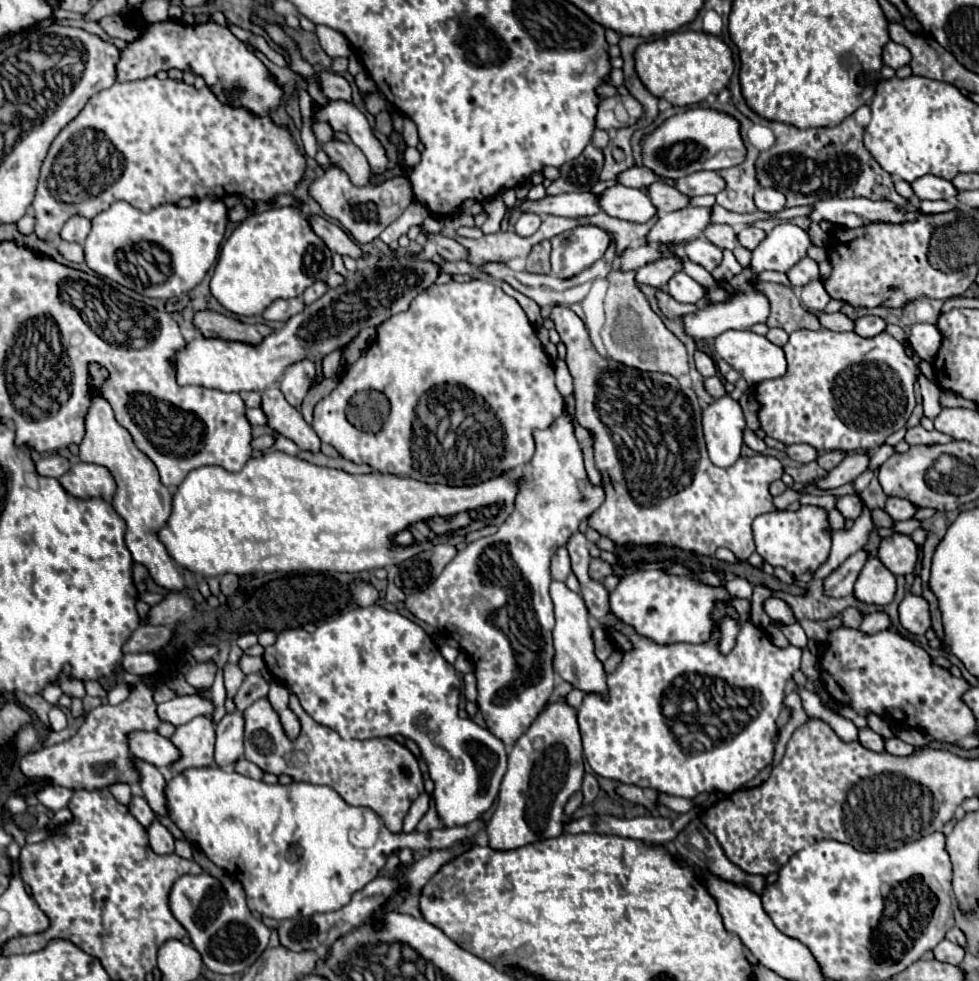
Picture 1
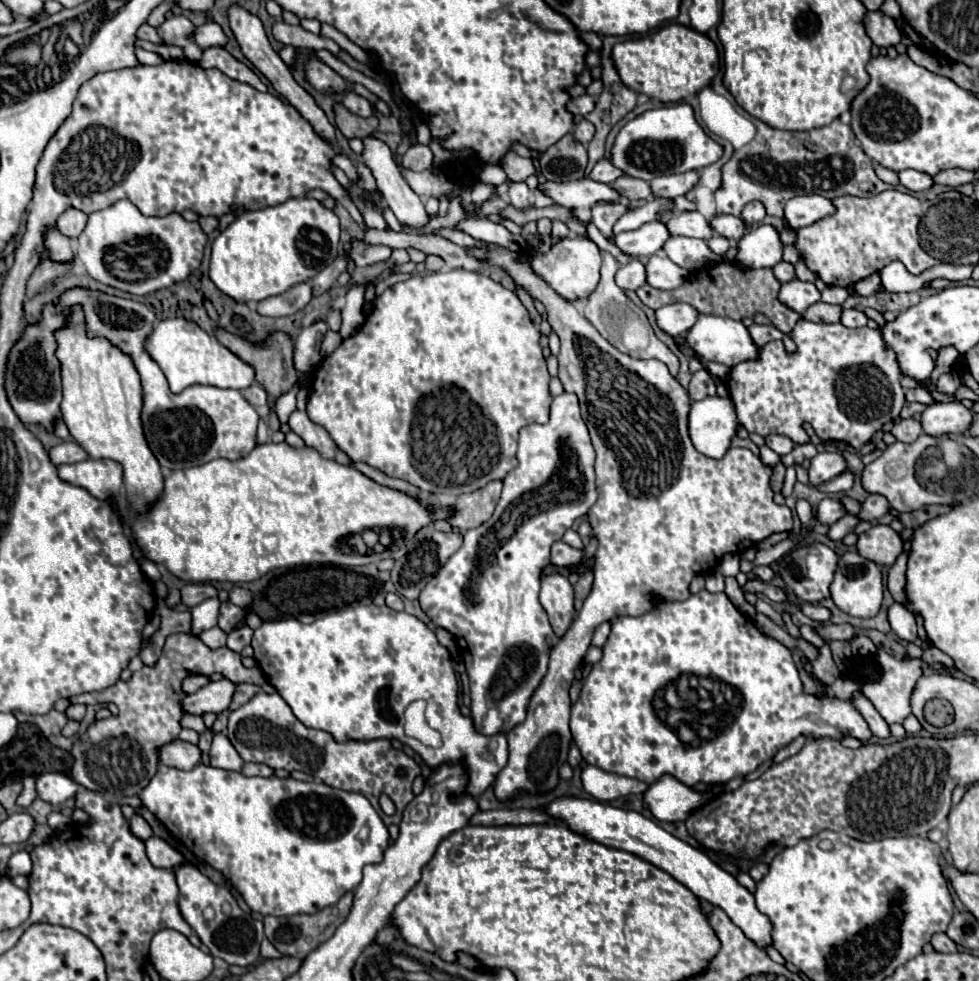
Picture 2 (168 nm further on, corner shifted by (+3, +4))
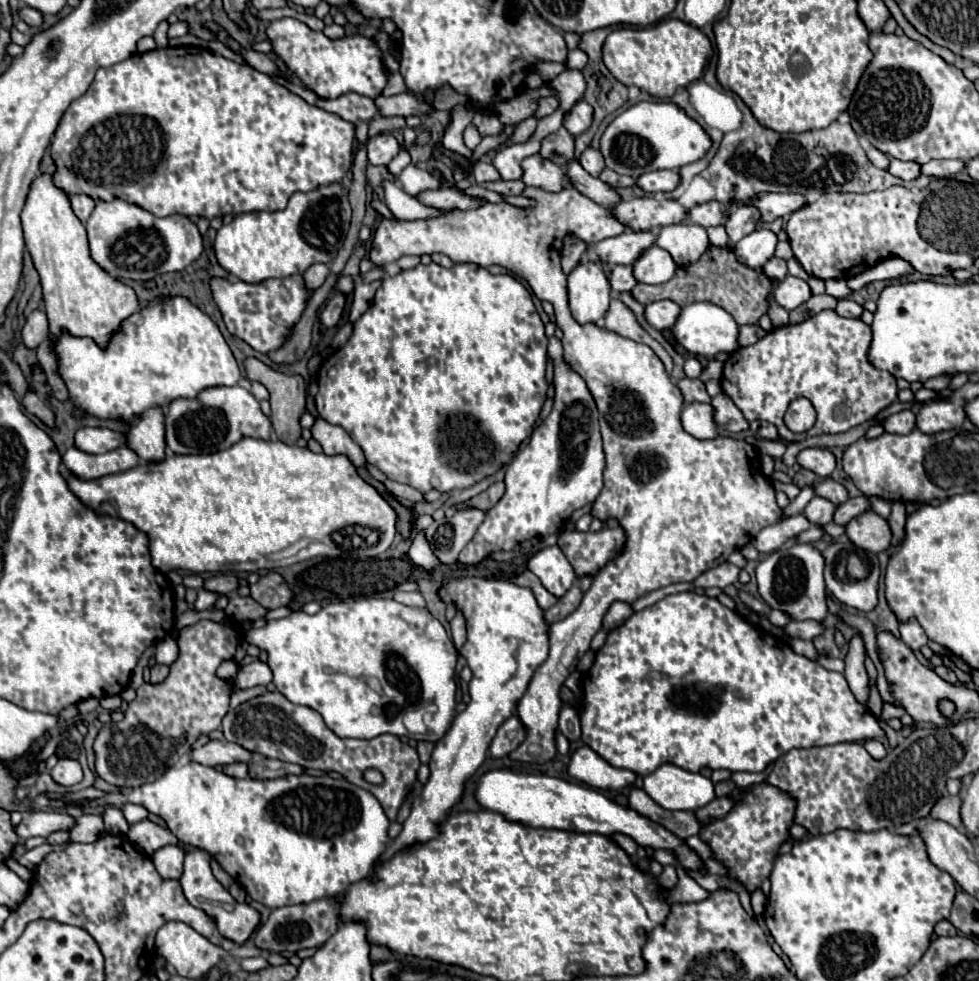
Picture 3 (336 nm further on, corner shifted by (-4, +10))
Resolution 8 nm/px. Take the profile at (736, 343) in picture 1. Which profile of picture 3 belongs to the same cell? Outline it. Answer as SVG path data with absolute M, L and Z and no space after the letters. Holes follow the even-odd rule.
M691 303L681 309L681 315L673 327L675 339L697 357L715 357L717 353L733 353L739 349L739 325L721 307L711 303Z

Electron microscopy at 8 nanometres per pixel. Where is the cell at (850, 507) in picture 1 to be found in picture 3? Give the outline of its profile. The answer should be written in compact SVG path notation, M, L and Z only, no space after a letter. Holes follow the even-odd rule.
M813 497L807 507L803 509L803 515L813 523L813 525L827 525L833 521L835 515L835 505L825 499L825 497Z

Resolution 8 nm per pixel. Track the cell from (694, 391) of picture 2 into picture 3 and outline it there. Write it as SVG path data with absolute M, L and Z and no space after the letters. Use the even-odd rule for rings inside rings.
M681 379L677 383L677 387L681 389L685 403L693 403L693 401L701 401L701 403L711 403L711 395L705 389L705 383L701 379Z

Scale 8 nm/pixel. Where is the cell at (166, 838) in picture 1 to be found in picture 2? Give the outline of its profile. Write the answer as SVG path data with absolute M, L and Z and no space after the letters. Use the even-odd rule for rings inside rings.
M152 837L146 841L146 853L148 853L150 863L158 869L176 869L182 863L186 863L182 853L178 853L174 847L170 847L160 837Z

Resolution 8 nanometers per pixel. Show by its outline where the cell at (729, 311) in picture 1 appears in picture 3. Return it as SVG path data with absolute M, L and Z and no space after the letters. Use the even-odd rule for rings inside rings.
M655 301L647 305L647 321L657 329L671 329L675 325L675 317L679 317L681 305L675 305L675 301Z

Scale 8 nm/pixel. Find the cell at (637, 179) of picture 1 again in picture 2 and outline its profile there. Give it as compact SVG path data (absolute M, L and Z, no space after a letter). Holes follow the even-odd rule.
M600 159L594 167L592 167L592 171L590 171L590 179L592 181L598 181L598 183L612 183L614 179L618 179L618 177L622 177L624 173L622 171L616 171L616 167L612 167L612 163L608 161L608 159Z

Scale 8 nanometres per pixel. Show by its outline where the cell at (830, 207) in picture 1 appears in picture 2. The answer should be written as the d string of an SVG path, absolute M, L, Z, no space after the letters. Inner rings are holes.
M802 195L802 197L794 197L786 203L784 207L786 211L786 219L788 223L798 229L798 227L806 227L812 225L814 221L832 215L832 211L836 211L832 207L832 201L820 195Z

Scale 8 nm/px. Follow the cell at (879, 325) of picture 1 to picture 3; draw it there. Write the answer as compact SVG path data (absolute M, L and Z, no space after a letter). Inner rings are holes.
M841 299L837 303L837 309L835 309L841 317L853 317L853 319L859 319L861 313L863 313L863 307L859 303L855 303L853 299Z

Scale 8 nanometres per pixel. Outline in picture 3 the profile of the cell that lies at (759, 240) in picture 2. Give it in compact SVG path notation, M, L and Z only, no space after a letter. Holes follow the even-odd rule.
M755 229L733 245L737 261L747 267L763 267L777 247L777 235L771 229Z

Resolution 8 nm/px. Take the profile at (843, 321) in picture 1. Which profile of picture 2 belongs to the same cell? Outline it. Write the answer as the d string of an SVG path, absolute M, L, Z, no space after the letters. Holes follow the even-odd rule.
M814 303L812 307L808 307L804 313L802 313L802 319L806 321L814 321L814 323L838 323L840 321L840 313L842 313L842 307L840 305L830 305L830 303Z

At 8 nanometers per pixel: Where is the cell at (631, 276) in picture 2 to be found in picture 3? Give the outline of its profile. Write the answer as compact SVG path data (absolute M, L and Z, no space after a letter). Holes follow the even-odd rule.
M613 265L611 271L613 273L611 273L609 283L611 283L613 291L631 291L637 285L637 281L631 273L631 265Z

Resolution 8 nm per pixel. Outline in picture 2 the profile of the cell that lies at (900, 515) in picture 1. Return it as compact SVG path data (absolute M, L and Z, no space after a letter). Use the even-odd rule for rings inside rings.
M868 495L866 501L862 501L862 509L856 515L860 521L868 521L868 523L876 523L880 517L884 517L888 513L890 505L882 495Z

